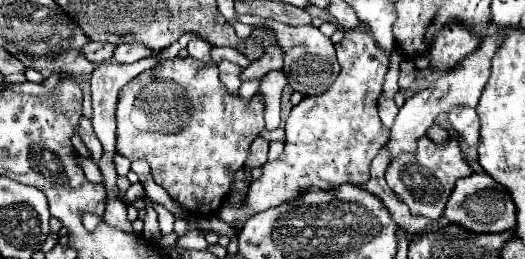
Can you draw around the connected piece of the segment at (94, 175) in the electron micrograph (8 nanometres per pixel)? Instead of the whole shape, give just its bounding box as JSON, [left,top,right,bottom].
[75,153,103,184]

